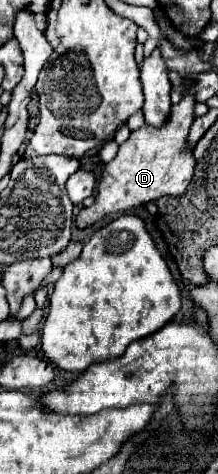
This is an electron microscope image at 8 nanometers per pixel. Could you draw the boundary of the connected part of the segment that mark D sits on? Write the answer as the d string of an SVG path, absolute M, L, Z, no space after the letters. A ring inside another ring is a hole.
M190 83L190 91L186 93L186 97L180 103L172 105L170 119L166 119L166 125L142 125L140 129L130 133L128 141L120 145L118 155L102 169L96 203L80 211L76 219L80 229L100 221L108 213L130 211L134 207L156 201L162 195L182 195L186 191L194 173L194 153L192 149L188 149L188 133L194 123L194 105L194 83Z

